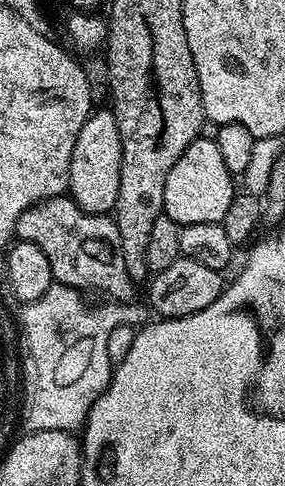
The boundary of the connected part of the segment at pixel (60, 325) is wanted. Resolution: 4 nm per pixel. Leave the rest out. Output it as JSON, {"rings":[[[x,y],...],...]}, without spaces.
{"rings":[[[54,286],[47,290],[47,294],[43,294],[43,298],[35,298],[28,301],[24,305],[25,308],[21,312],[21,320],[19,319],[19,332],[23,337],[23,348],[29,351],[29,360],[33,363],[33,389],[29,392],[29,405],[25,408],[25,429],[26,433],[31,432],[67,432],[70,434],[76,433],[78,429],[84,425],[85,419],[89,416],[89,408],[94,402],[101,397],[102,392],[109,384],[111,375],[111,365],[107,358],[107,334],[111,334],[111,330],[115,330],[115,326],[120,324],[132,324],[141,326],[146,323],[146,309],[129,308],[133,306],[105,306],[109,308],[85,308],[86,297],[78,292],[76,288],[67,288],[64,286]]]}

